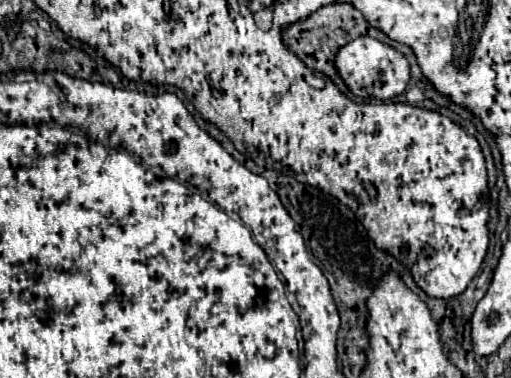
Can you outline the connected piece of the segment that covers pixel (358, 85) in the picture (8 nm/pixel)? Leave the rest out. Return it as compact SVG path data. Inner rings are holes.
M360 36L346 44L336 54L336 68L346 82L346 86L352 90L352 94L366 98L374 96L378 100L390 100L398 94L402 94L410 82L410 64L406 56L398 50L394 50L388 44L382 44L380 40L374 40L370 36Z

